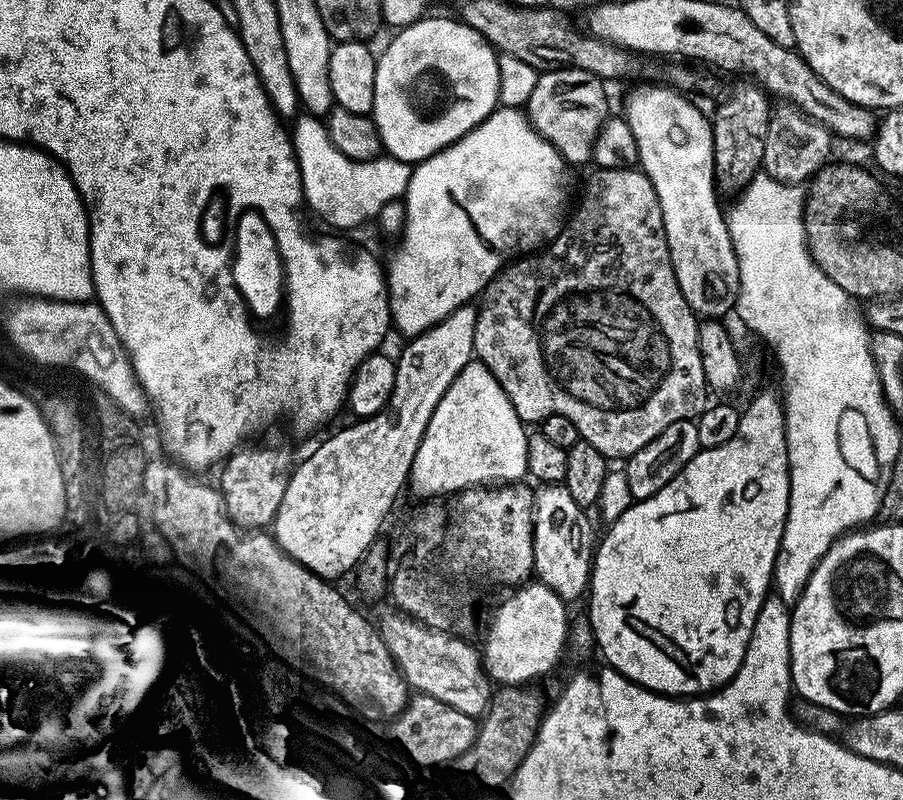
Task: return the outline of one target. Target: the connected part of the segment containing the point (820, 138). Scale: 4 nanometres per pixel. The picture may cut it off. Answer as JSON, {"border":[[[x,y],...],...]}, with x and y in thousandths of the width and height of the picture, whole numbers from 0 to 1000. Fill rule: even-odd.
{"border":[[[864,133],[854,141],[846,179],[845,214],[867,230],[889,231],[904,214],[918,204],[924,171],[913,156],[876,133]]]}

